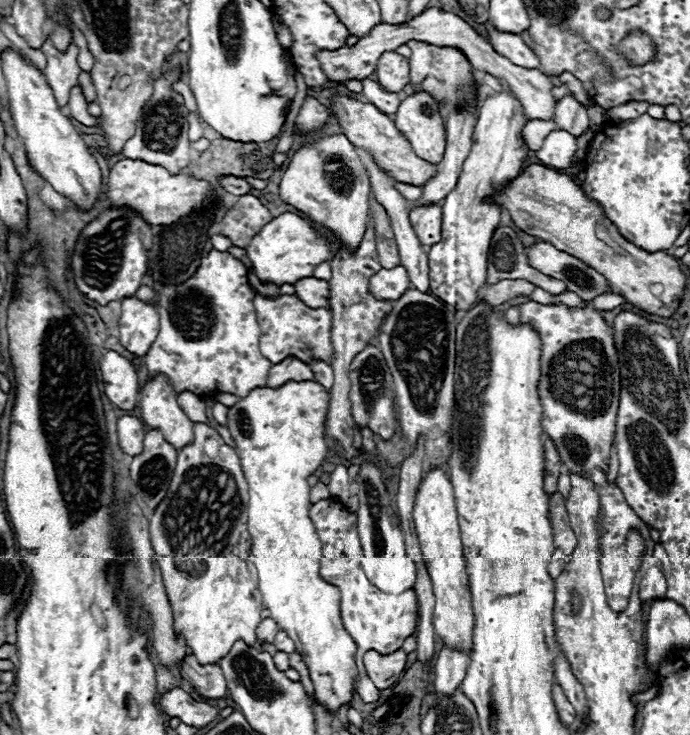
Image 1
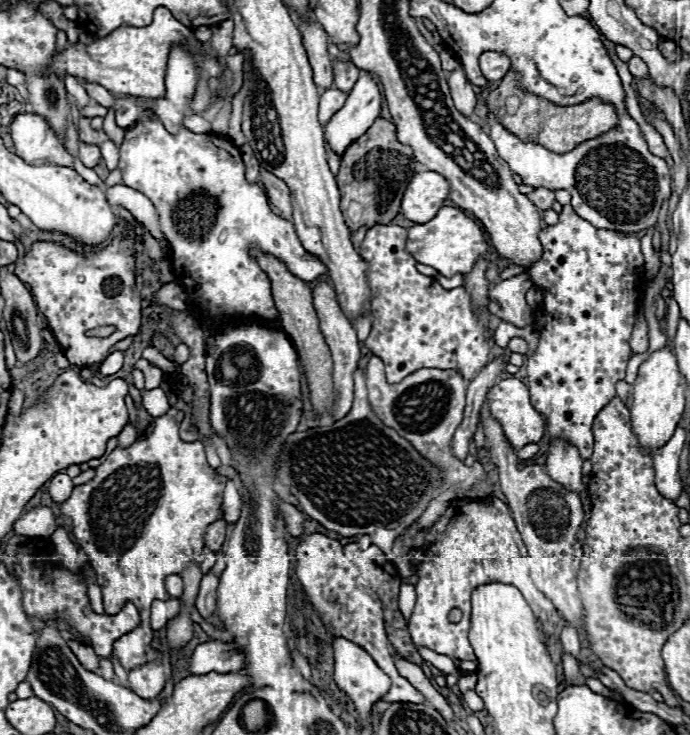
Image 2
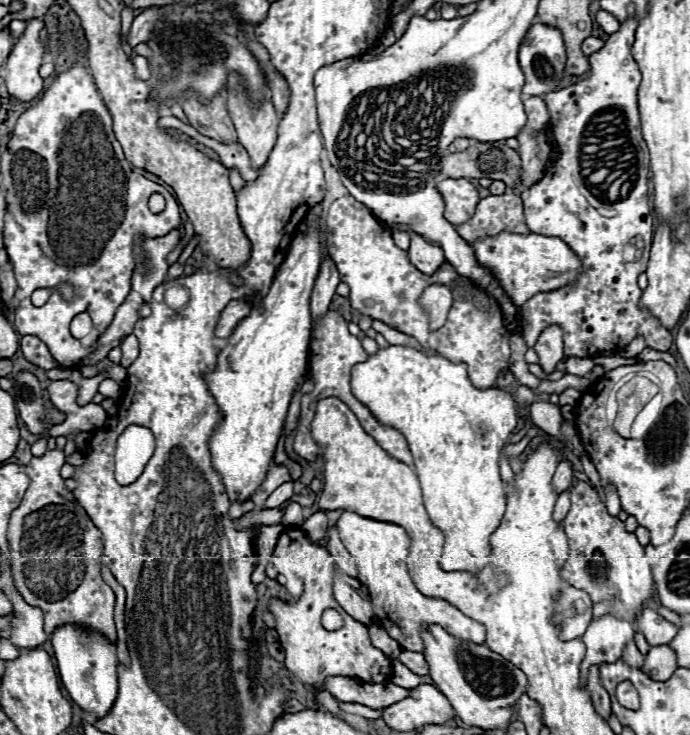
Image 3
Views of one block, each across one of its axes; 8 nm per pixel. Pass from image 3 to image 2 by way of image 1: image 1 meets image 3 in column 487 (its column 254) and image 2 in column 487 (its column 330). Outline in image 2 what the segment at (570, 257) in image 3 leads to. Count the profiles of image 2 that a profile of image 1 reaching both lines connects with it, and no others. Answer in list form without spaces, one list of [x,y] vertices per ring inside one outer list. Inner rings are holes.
[[[442,206],[430,222],[414,224],[408,230],[406,252],[412,254],[416,262],[436,268],[442,276],[452,276],[470,272],[474,262],[480,256],[488,254],[488,242],[484,240],[484,232],[480,230],[480,226],[472,218],[468,218],[462,210],[452,206]]]

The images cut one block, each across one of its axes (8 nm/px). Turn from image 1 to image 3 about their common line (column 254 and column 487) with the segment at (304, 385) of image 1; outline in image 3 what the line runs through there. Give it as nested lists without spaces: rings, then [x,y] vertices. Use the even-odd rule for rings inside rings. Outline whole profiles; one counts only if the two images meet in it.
[[[388,346],[388,348],[380,348],[378,354],[374,356],[368,356],[366,362],[362,364],[356,364],[352,368],[352,392],[354,396],[366,404],[370,408],[370,412],[386,426],[392,426],[396,430],[400,430],[408,442],[408,448],[414,456],[414,466],[416,466],[416,472],[420,476],[420,486],[422,486],[422,494],[424,494],[424,506],[426,506],[426,512],[432,520],[432,524],[436,528],[440,528],[444,532],[444,550],[442,550],[442,556],[440,556],[440,566],[446,570],[446,572],[468,572],[468,574],[478,574],[482,572],[486,566],[492,564],[492,550],[490,550],[490,534],[498,528],[500,520],[502,520],[502,514],[506,510],[506,492],[504,492],[504,482],[500,478],[500,452],[504,448],[504,444],[508,442],[508,436],[514,432],[516,428],[516,422],[518,422],[518,412],[516,412],[516,404],[512,400],[512,396],[504,390],[496,390],[496,388],[486,388],[486,390],[480,390],[476,386],[472,386],[470,378],[468,378],[468,372],[466,372],[466,366],[464,364],[452,364],[450,360],[446,360],[444,356],[436,354],[436,356],[426,356],[424,352],[418,352],[418,350],[412,350],[408,346]]]

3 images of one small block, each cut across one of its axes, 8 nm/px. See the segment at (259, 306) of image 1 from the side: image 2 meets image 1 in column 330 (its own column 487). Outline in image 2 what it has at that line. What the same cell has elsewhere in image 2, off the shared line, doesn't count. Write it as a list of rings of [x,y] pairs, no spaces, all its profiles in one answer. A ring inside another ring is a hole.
[[[394,224],[370,228],[360,244],[360,254],[370,264],[370,288],[374,292],[374,324],[366,346],[382,358],[390,384],[420,368],[456,368],[464,378],[474,378],[486,366],[492,342],[486,340],[484,328],[492,316],[484,314],[482,324],[470,310],[470,296],[462,286],[446,290],[416,270],[416,260],[406,252],[406,228]]]

